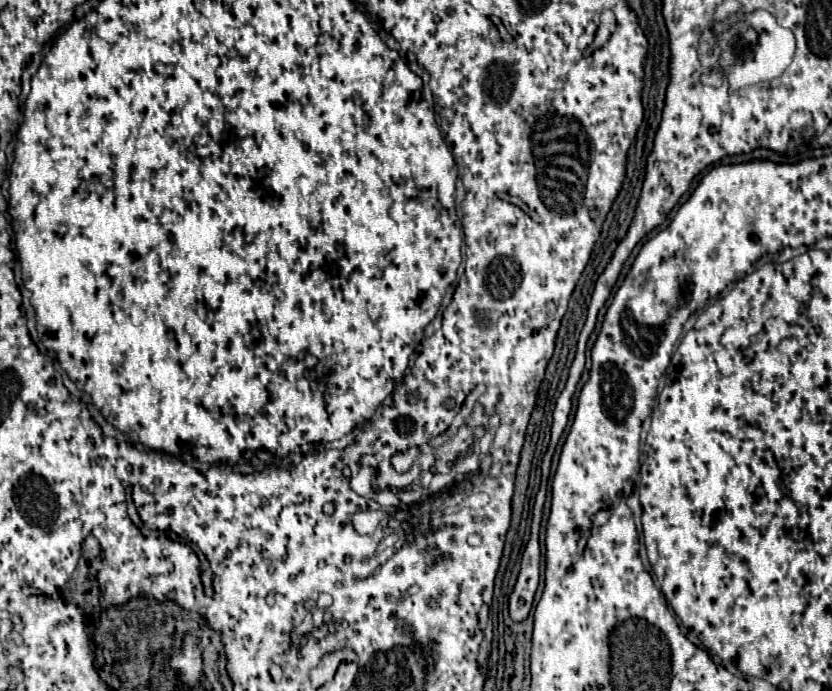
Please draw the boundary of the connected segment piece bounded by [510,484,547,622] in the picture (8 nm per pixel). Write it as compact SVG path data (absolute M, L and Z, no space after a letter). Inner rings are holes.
M542 484L542 490L540 490L540 494L536 496L533 508L530 540L528 540L528 546L526 546L524 556L522 556L520 574L518 574L514 592L512 592L512 596L510 596L510 618L512 618L514 622L522 622L522 620L528 618L528 614L530 614L530 610L532 610L534 594L536 594L536 590L538 590L538 582L540 582L539 534L546 494L546 484Z

